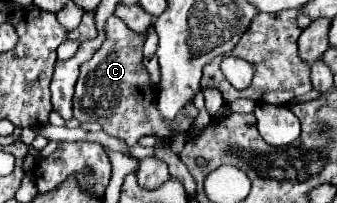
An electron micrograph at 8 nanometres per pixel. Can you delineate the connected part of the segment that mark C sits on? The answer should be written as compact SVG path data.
M110 16L106 22L106 40L100 50L82 64L80 78L74 94L74 118L80 122L98 122L110 136L122 138L128 146L136 144L142 136L154 134L158 138L170 138L176 131L186 132L198 116L194 104L186 106L171 122L166 122L158 112L158 98L150 84L150 72L142 64L144 34L130 30L120 18Z

